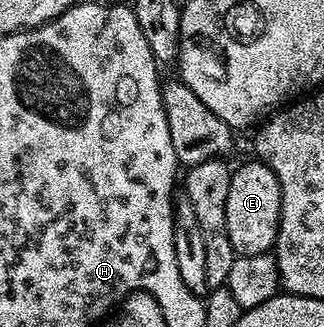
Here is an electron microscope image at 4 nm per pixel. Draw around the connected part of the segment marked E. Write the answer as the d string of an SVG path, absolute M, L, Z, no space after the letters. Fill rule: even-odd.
M250 159L242 169L233 169L231 191L227 191L227 231L231 247L239 255L270 252L277 244L277 223L281 220L281 188L275 171Z

